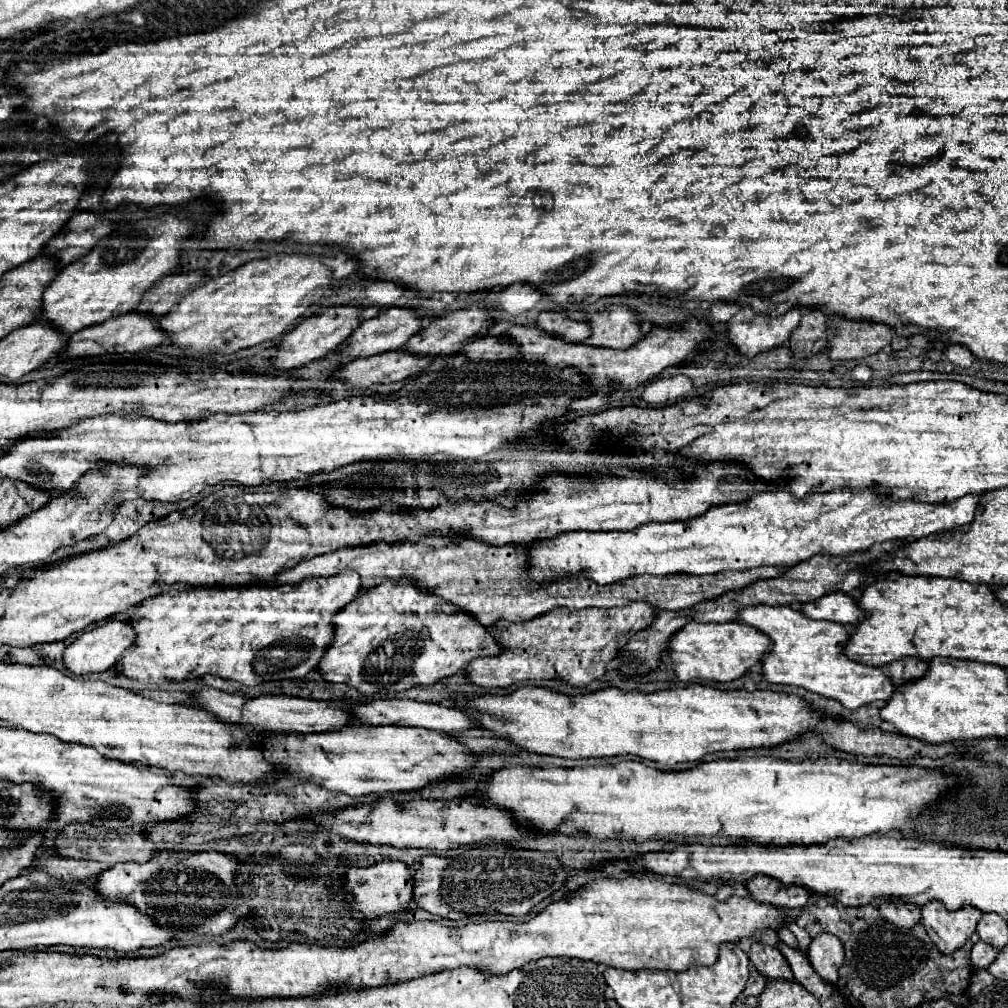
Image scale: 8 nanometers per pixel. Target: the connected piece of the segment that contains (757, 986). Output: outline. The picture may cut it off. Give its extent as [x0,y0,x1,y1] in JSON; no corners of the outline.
[742,969,766,997]

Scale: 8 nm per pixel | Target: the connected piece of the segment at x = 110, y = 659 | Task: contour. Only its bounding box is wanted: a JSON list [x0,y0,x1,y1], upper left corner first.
[64,619,136,675]

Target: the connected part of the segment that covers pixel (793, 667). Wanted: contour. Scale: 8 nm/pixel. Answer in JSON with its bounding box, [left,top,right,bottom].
[736,605,894,709]

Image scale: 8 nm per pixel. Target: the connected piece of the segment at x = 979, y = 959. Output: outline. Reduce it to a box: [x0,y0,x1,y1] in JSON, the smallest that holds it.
[970,941,998,969]

